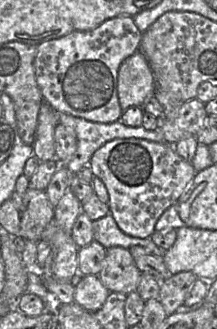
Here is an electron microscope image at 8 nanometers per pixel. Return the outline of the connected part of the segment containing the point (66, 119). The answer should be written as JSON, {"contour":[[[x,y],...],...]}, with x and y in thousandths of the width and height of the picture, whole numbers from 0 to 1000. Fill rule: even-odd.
{"contour":[[[263,343],[267,365],[290,380],[341,395],[355,419],[355,453],[332,480],[281,495],[304,505],[323,529],[346,529],[387,502],[415,502],[429,468],[488,432],[535,419],[645,419],[700,432],[756,432],[742,398],[682,395],[654,380],[604,386],[553,365],[465,374],[410,368],[309,343]]]}

